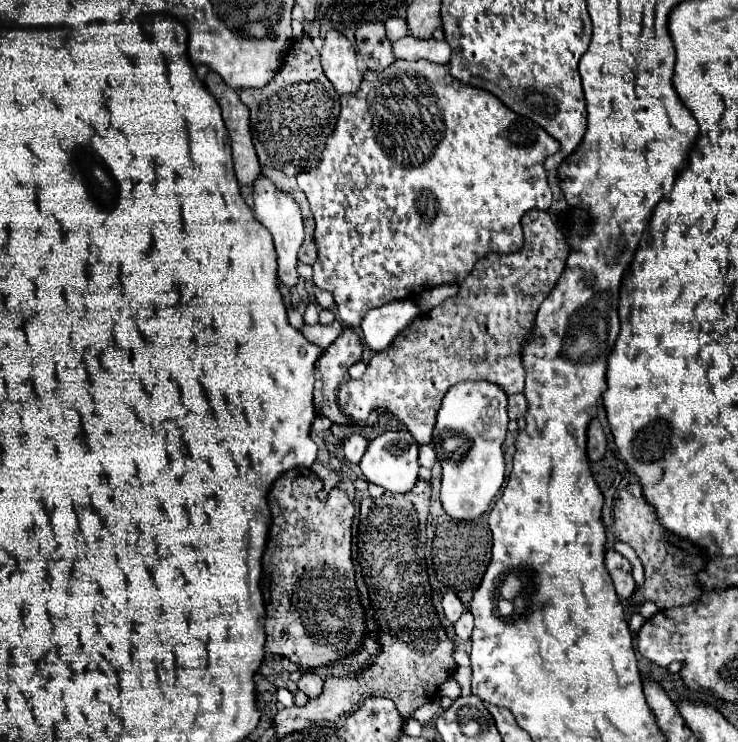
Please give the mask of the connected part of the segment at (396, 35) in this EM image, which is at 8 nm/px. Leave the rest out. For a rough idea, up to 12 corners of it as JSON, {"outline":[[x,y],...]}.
{"outline":[[401,17],[385,21],[387,39],[393,43],[409,33],[407,21]]}

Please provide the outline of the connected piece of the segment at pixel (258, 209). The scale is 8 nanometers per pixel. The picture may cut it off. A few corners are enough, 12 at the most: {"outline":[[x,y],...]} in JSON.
{"outline":[[267,177],[253,185],[255,219],[271,233],[279,281],[297,285],[299,205]]}

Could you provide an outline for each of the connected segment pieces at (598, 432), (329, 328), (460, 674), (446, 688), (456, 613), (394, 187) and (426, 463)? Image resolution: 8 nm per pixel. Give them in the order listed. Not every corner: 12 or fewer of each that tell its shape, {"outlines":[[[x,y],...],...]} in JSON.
{"outlines":[[[593,419],[587,429],[589,461],[603,459],[605,433]],[[305,325],[301,333],[307,341],[329,347],[343,325]],[[457,667],[453,677],[461,685],[461,695],[471,695],[471,669]],[[451,676],[439,687],[440,696],[454,700],[460,695],[460,687]],[[457,593],[443,595],[443,611],[451,623],[463,615],[465,605]],[[445,65],[367,69],[319,163],[341,321],[523,247],[559,143]],[[431,445],[419,447],[419,463],[431,469],[437,463]]]}

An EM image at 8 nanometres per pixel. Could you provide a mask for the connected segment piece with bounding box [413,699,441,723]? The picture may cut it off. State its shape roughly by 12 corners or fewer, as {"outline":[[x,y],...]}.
{"outline":[[429,699],[413,717],[421,723],[431,721],[439,711],[439,701]]}

